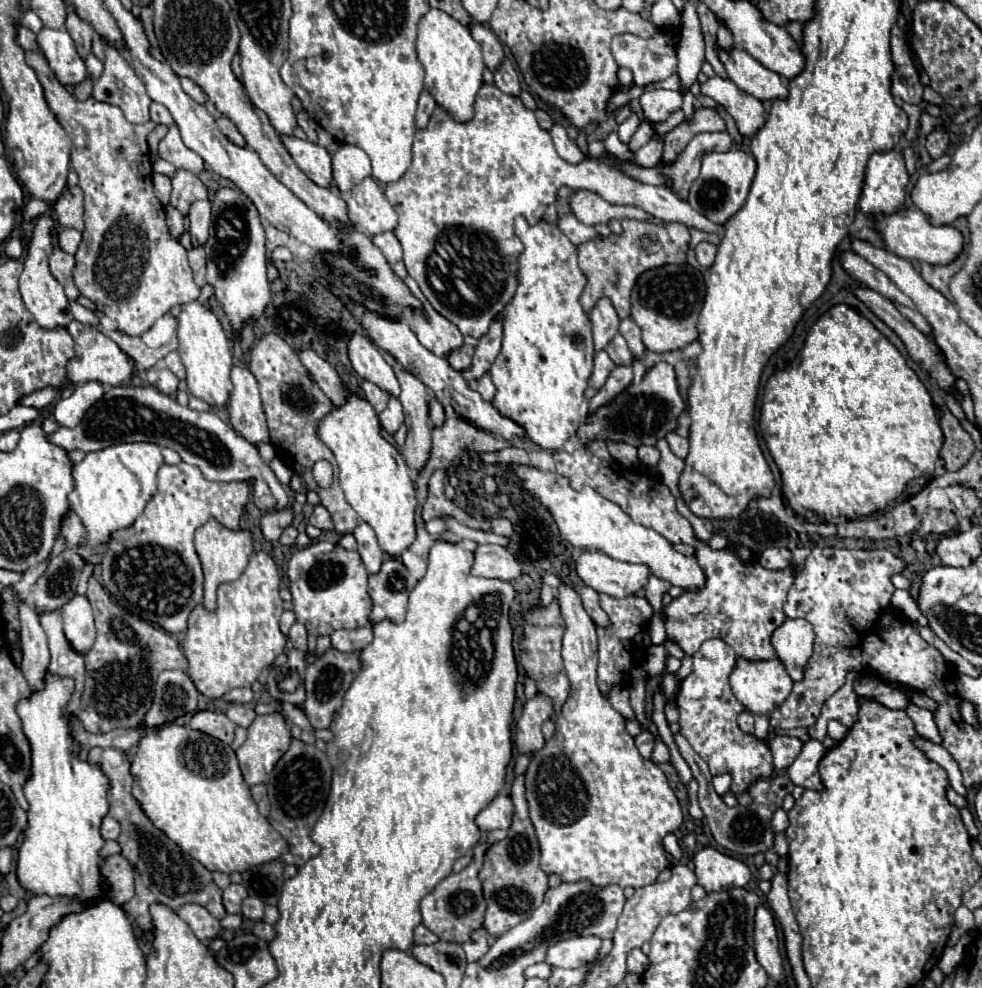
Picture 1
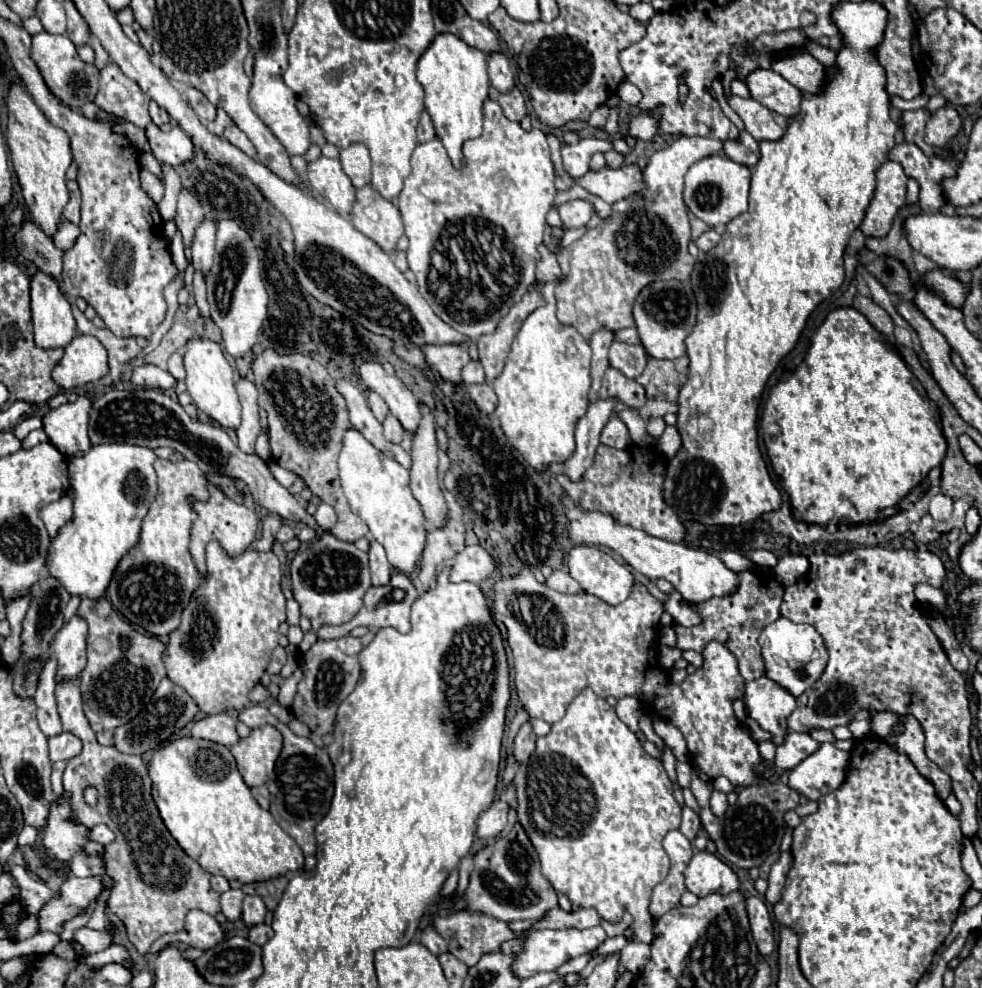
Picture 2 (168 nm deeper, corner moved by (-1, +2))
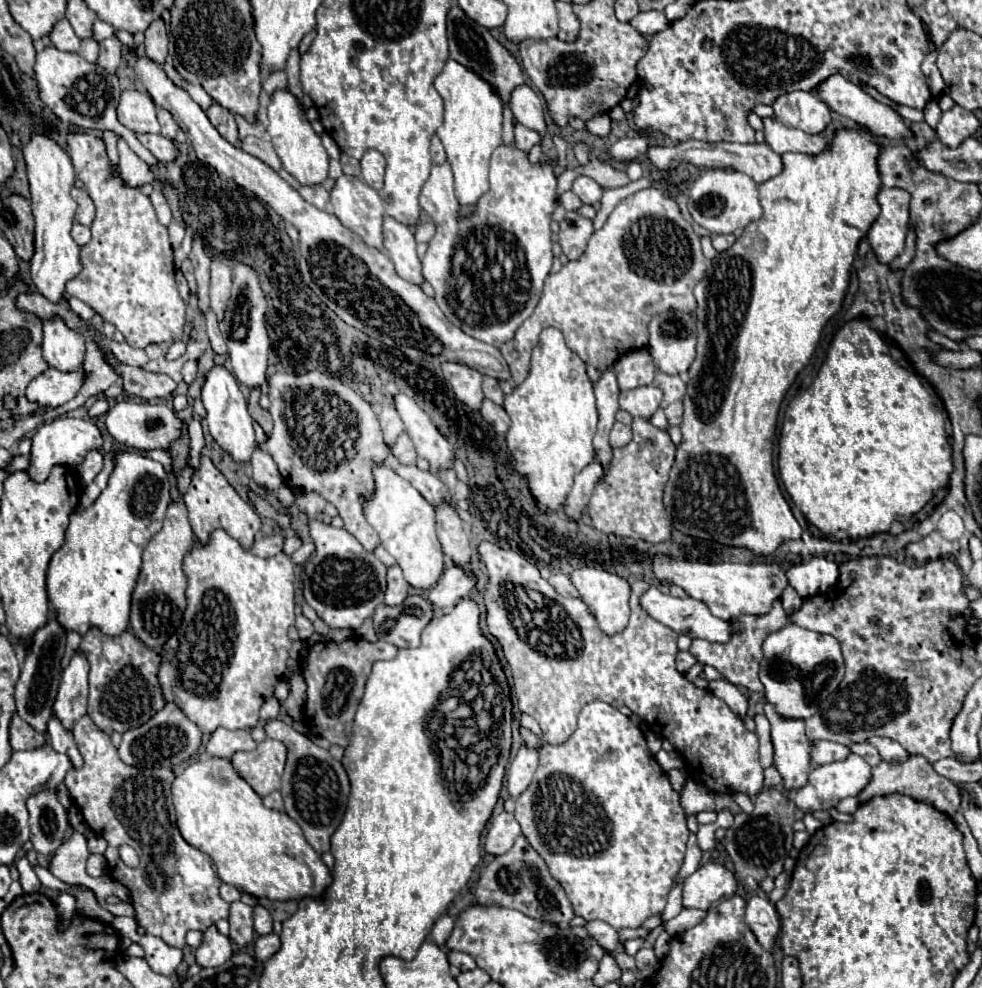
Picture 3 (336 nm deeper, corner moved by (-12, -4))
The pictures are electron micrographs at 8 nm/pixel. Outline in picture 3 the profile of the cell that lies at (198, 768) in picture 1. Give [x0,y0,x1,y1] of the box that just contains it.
[173,757,331,901]

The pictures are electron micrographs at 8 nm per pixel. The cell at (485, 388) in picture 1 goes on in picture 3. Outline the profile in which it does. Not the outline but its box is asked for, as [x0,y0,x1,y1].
[481,399,509,435]

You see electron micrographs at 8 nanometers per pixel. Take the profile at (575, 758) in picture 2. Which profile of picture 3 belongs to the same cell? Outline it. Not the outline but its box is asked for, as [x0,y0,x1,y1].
[515,701,689,929]

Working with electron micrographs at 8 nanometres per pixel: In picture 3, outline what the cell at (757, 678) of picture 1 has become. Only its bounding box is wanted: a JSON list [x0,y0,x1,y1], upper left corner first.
[765,705,811,791]

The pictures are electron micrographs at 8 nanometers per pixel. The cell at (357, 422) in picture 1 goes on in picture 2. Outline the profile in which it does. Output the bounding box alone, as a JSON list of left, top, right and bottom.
[338,427,426,573]

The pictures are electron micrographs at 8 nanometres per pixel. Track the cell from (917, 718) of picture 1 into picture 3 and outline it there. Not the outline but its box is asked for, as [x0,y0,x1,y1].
[859,757,961,815]

